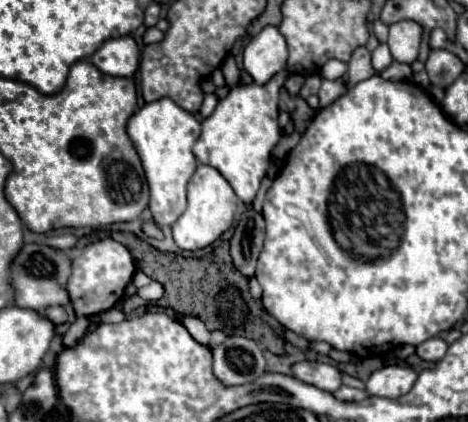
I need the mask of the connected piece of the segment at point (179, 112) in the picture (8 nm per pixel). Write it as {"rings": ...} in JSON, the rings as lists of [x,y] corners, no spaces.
{"rings":[[[159,98],[143,104],[127,122],[127,134],[133,140],[149,182],[149,208],[159,226],[171,226],[187,208],[187,184],[197,168],[191,152],[201,134],[201,122],[195,114],[179,108],[171,98]]]}

